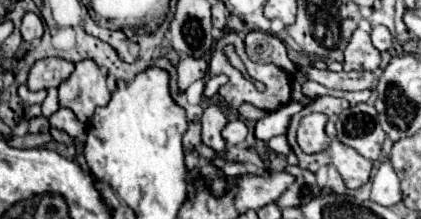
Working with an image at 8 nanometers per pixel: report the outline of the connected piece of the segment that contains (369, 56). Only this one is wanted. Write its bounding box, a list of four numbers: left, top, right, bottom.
[344,30,380,72]

